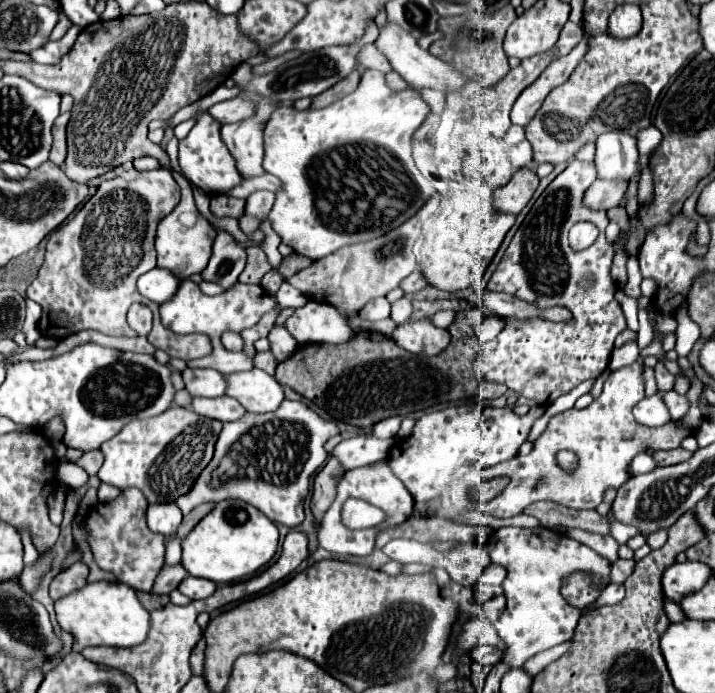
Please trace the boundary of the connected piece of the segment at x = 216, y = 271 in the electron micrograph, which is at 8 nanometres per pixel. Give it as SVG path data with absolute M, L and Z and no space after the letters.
M220 230L214 240L214 254L202 272L204 280L218 282L224 288L230 288L238 282L246 264L246 250L240 242L236 242L228 232Z

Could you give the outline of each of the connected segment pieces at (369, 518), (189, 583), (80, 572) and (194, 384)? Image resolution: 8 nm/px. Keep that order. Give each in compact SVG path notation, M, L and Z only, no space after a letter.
M350 498L346 506L342 508L342 524L350 530L360 530L360 528L374 528L382 524L388 518L388 514L368 502Z
M188 576L188 578L184 578L184 582L180 582L178 590L192 600L200 600L200 598L212 596L216 592L216 584L210 580L196 578L196 576Z
M76 562L64 572L60 572L52 584L50 584L50 598L60 600L80 588L86 586L86 576L88 576L88 566L84 562Z
M188 368L182 372L186 390L192 396L224 396L226 394L226 376L218 370L204 370L204 368Z

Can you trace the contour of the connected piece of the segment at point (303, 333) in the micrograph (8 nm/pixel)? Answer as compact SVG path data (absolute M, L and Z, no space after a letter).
M308 300L302 308L296 308L294 316L286 320L292 336L304 342L346 342L350 338L352 328L348 320L330 304Z

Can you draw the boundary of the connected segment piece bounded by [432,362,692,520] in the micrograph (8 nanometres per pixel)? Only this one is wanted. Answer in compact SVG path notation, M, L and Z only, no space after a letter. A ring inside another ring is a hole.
M630 364L620 370L610 372L608 380L604 382L602 394L584 410L570 408L562 414L556 414L550 418L546 430L540 434L540 438L534 442L534 450L528 456L518 456L506 462L500 462L496 466L478 470L474 474L468 474L454 484L448 486L448 490L442 492L442 496L432 504L434 514L444 520L454 520L466 510L480 510L484 514L490 514L494 518L512 518L524 512L526 506L550 500L558 502L568 508L596 508L602 502L602 494L606 488L618 488L626 478L630 478L628 464L630 460L648 448L652 450L670 450L678 448L680 440L688 434L692 434L690 428L670 422L660 428L646 428L638 424L632 416L632 408L636 402L644 398L644 382L642 382L642 364ZM558 450L572 450L578 456L578 468L568 474L556 464L556 452ZM492 476L508 476L510 482L504 488L500 496L486 504L472 504L468 500L468 490L472 484L478 484Z

